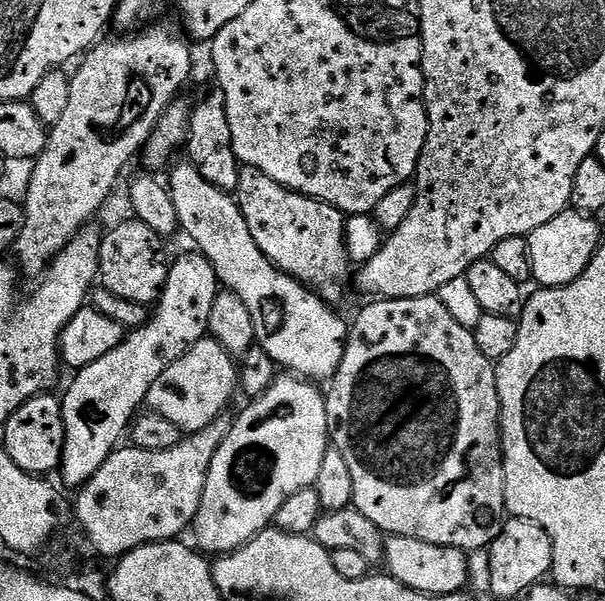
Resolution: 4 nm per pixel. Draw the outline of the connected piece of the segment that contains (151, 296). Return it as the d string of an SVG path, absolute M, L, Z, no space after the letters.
M137 220L122 222L102 234L102 247L98 253L98 272L101 285L108 292L116 292L124 300L149 307L157 303L166 283L168 258L162 255L163 239L148 224Z

